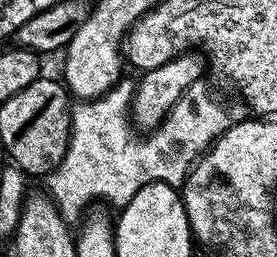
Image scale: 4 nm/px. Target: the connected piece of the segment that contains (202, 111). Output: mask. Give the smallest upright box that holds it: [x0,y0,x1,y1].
[45,78,233,220]

